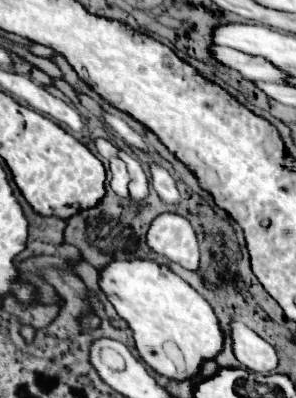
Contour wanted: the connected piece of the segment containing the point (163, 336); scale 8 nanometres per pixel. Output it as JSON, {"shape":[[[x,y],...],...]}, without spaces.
{"shape":[[[139,258],[115,260],[101,270],[99,286],[133,330],[141,360],[157,374],[179,382],[191,380],[203,362],[215,360],[223,350],[223,332],[211,304],[167,266]]]}

